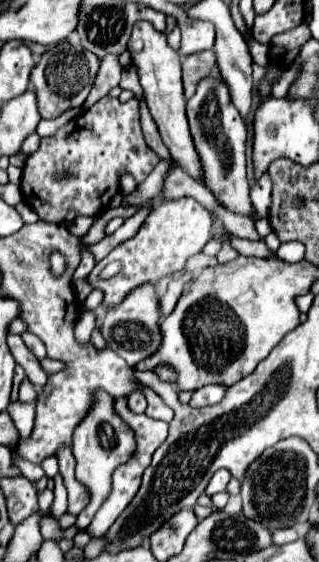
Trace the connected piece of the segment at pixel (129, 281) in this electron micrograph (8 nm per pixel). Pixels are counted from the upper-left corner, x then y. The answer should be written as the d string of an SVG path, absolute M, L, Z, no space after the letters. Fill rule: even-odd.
M179 198L179 200L169 200L163 202L161 206L153 208L151 214L145 218L143 226L139 232L113 248L109 256L99 262L93 272L89 274L89 284L93 288L99 288L105 292L105 306L115 306L119 304L133 288L145 284L145 282L155 282L159 278L165 278L167 274L179 272L185 264L185 260L197 252L203 250L207 240L211 238L211 228L213 228L213 216L207 208L203 208L195 198ZM109 262L121 262L121 272L113 278L99 278L101 270Z

